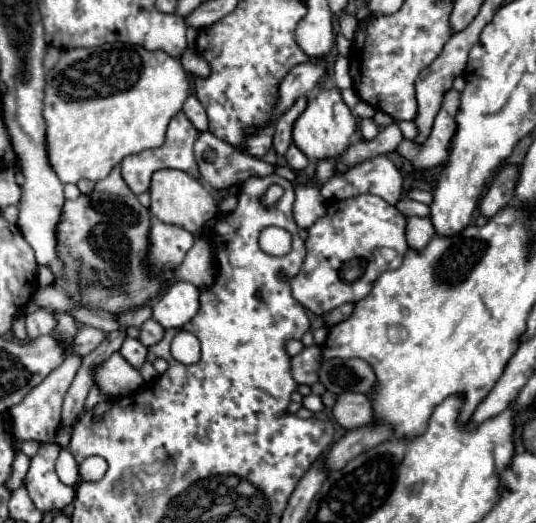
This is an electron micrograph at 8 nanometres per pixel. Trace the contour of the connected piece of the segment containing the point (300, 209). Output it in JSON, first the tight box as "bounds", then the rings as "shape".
{"bounds":[293,184,325,228],"shape":[[[301,184],[295,190],[295,204],[293,204],[293,216],[299,228],[309,228],[317,218],[325,214],[323,196],[319,192],[319,184]]]}

